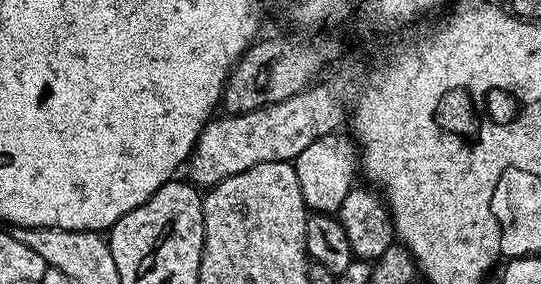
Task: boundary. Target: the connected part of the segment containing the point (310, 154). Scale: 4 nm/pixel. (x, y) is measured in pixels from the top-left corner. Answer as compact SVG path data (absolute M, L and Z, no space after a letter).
M334 132L325 134L322 138L315 138L308 146L299 152L299 156L294 158L292 163L295 168L295 176L299 176L299 192L303 192L303 200L306 207L314 214L331 214L336 215L339 204L347 200L347 192L355 189L356 178L359 178L359 147L352 137L344 133Z

